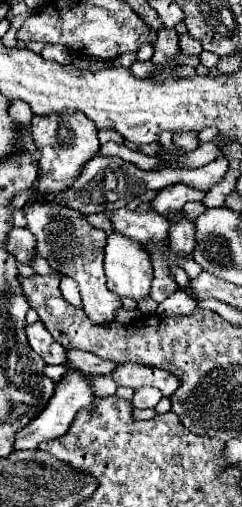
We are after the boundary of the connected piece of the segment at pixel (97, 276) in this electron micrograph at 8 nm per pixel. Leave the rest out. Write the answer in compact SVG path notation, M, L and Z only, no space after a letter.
M33 202L25 206L25 216L27 216L27 228L33 232L37 238L37 252L43 256L51 268L59 270L61 274L73 278L79 286L81 300L83 300L83 310L87 318L95 324L111 324L115 322L115 314L121 308L121 300L107 290L105 286L105 270L103 270L103 250L105 250L105 232L89 226L83 222L77 210L69 210L57 202Z

